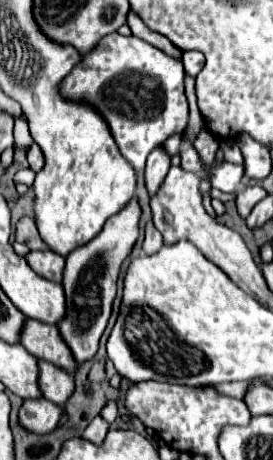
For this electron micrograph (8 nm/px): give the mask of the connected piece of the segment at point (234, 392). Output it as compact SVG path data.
M244 380L244 382L226 382L226 384L214 384L212 386L218 394L224 394L224 396L232 396L232 398L238 398L238 400L244 400L248 388L250 388L250 380Z

